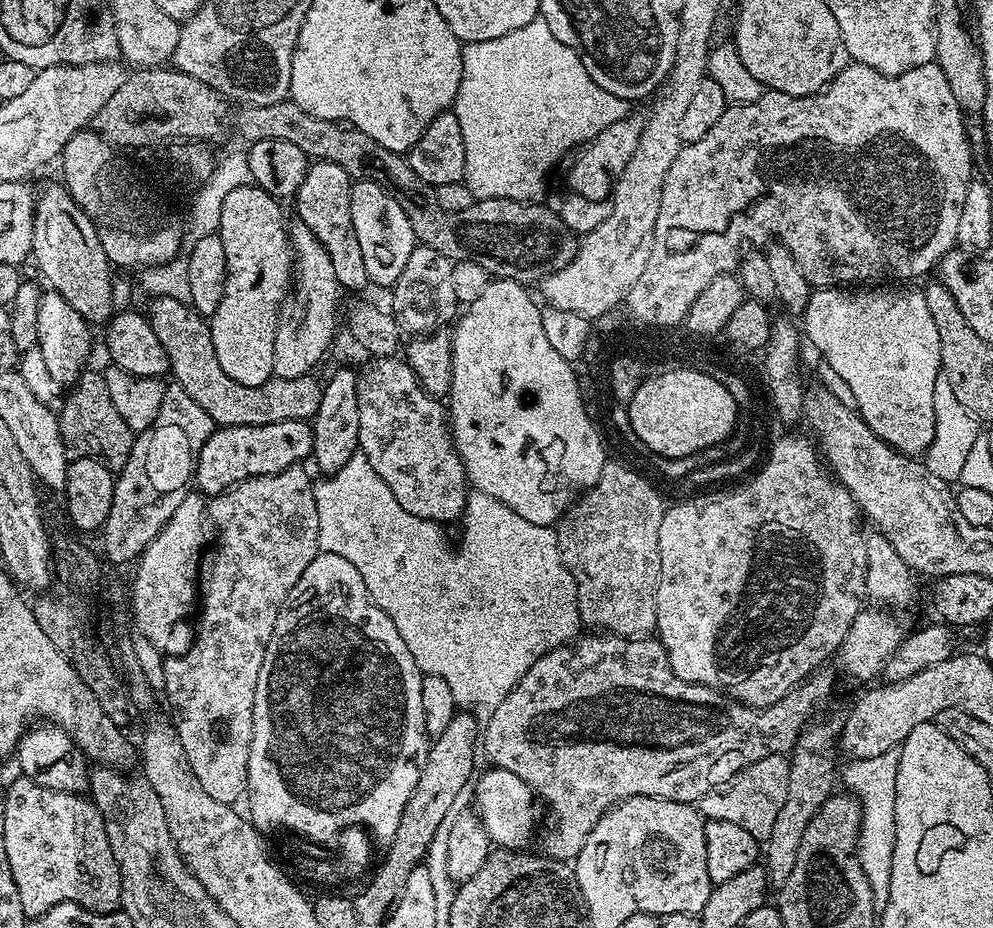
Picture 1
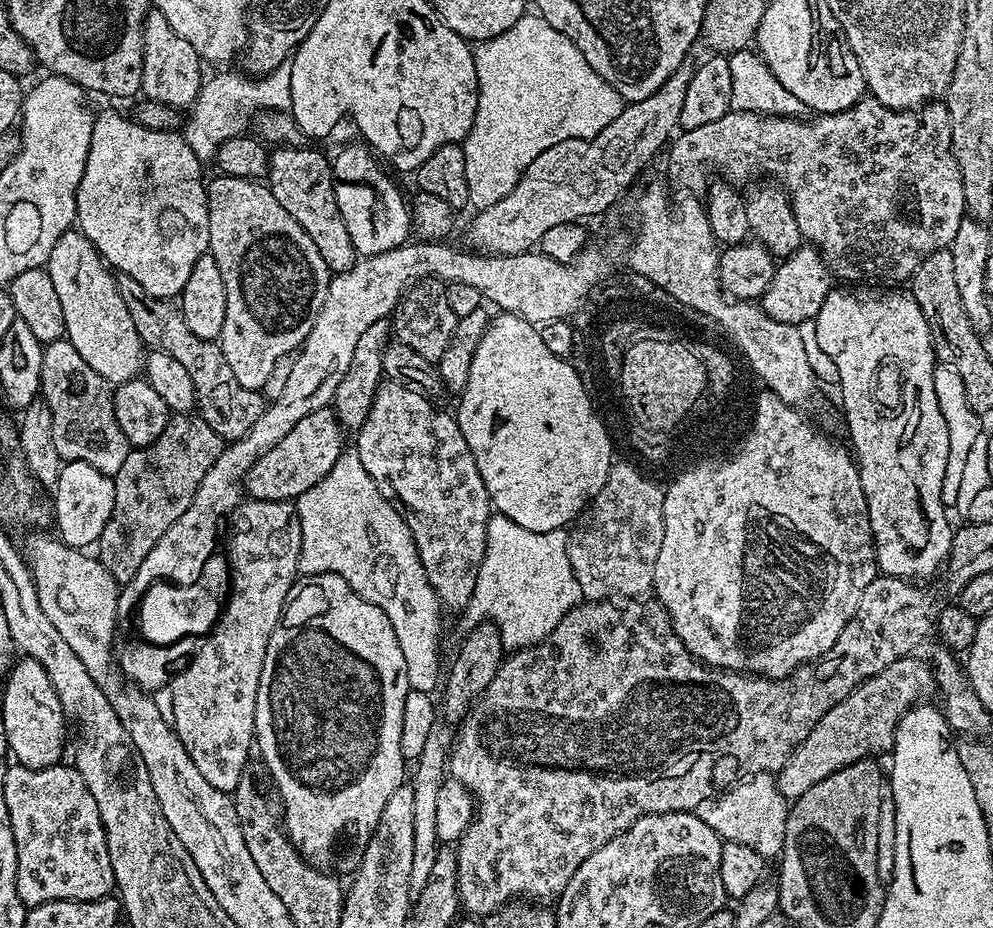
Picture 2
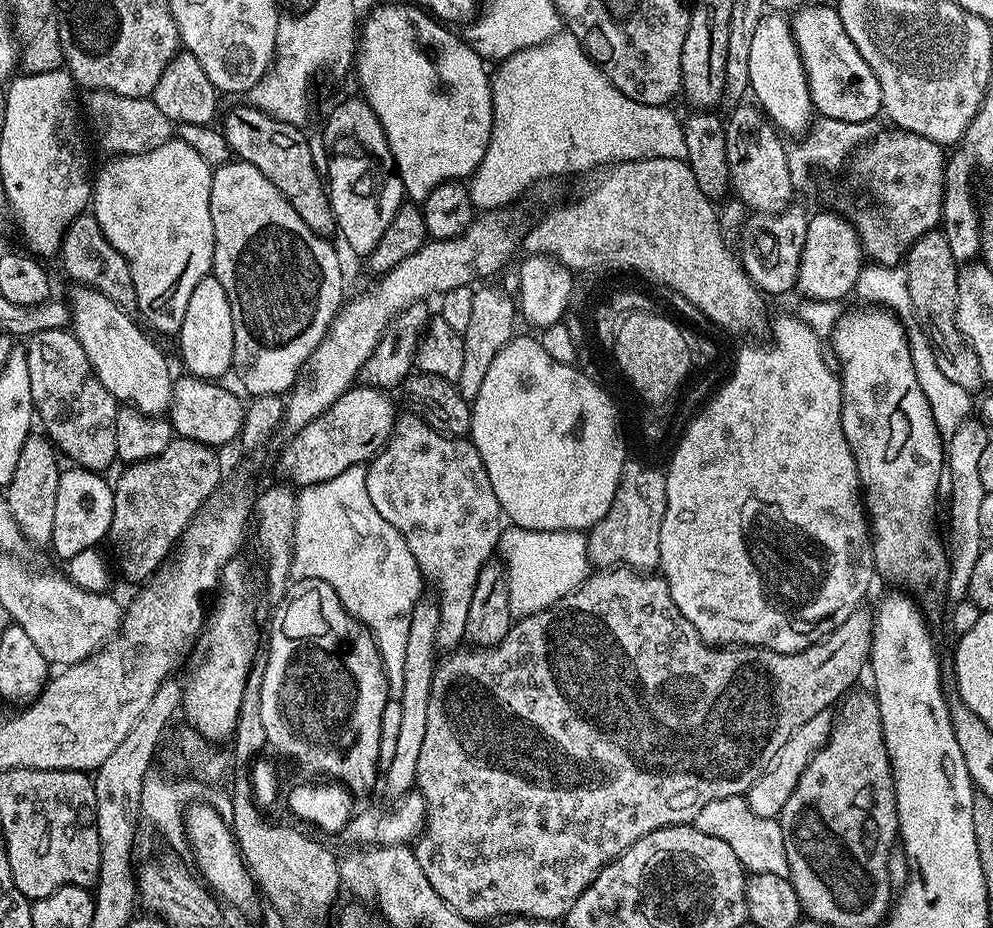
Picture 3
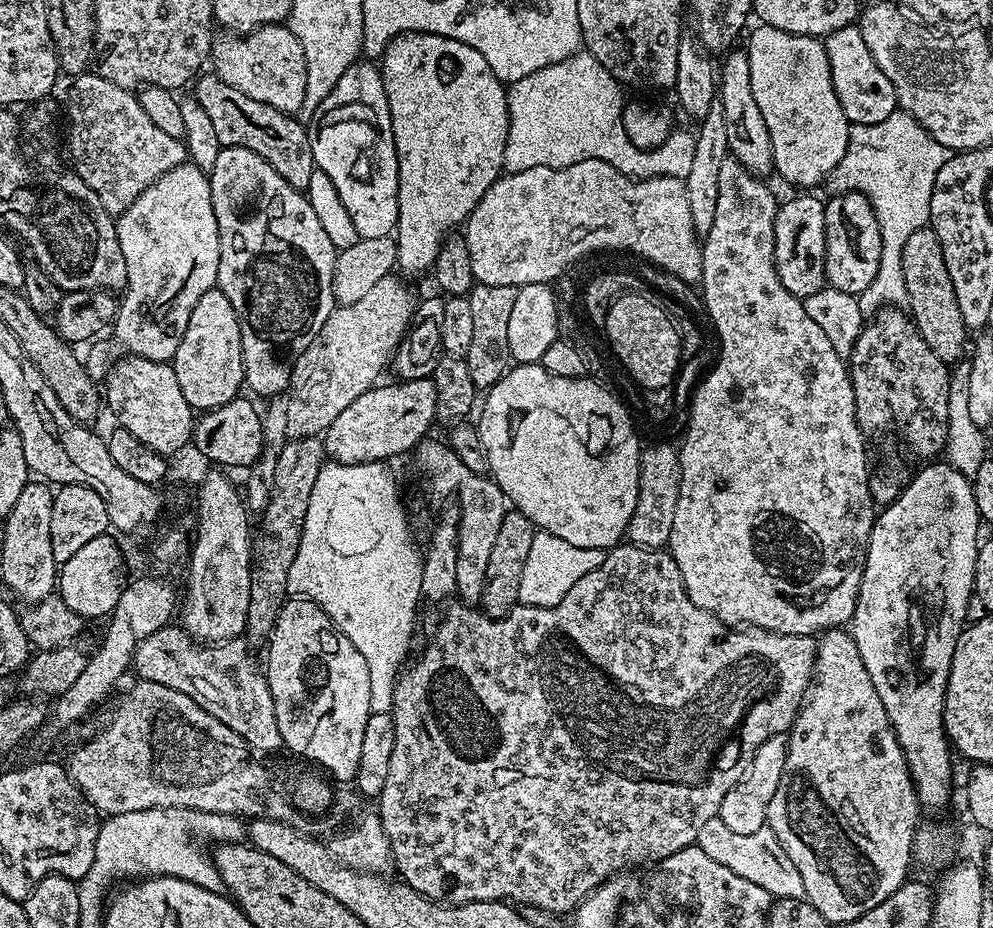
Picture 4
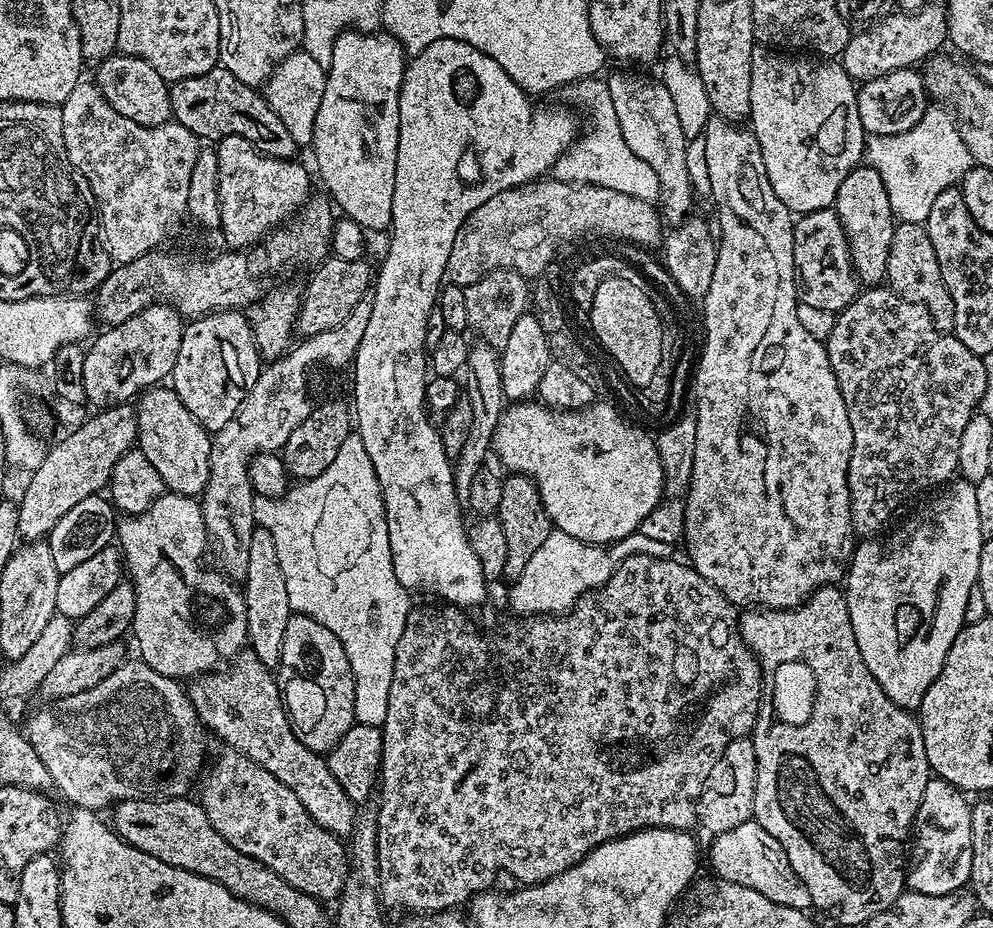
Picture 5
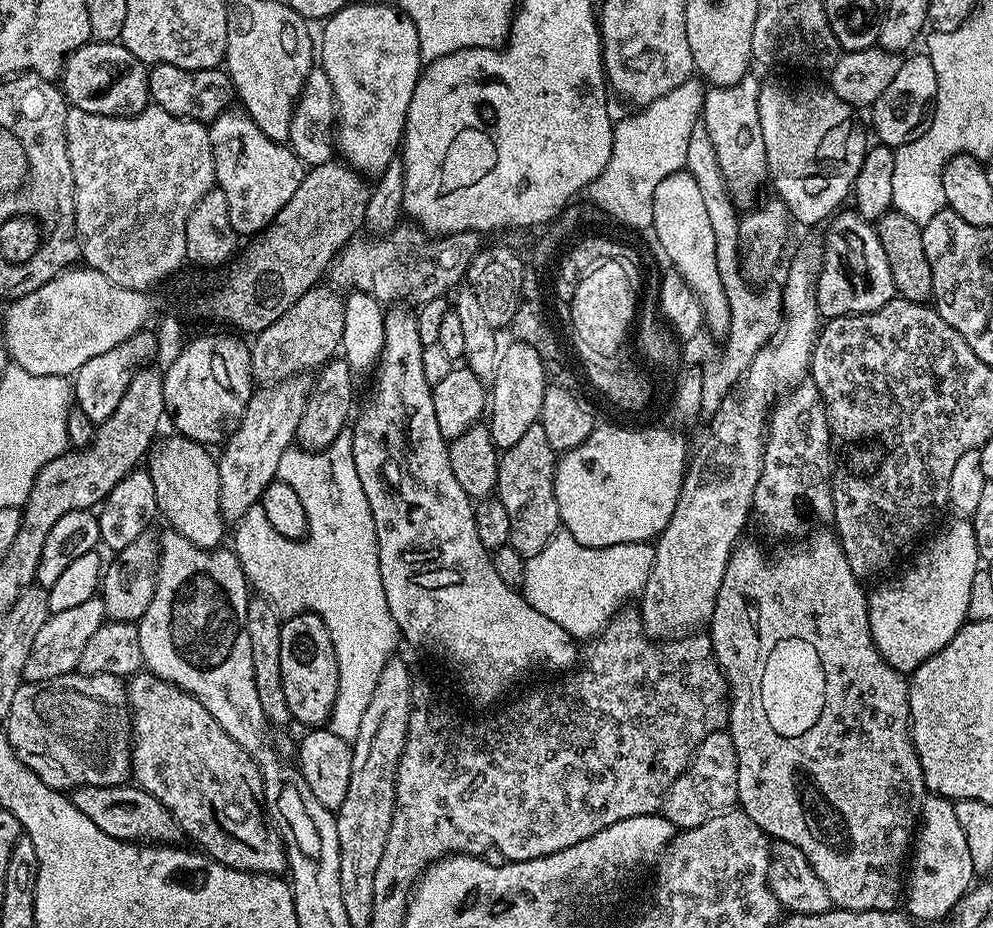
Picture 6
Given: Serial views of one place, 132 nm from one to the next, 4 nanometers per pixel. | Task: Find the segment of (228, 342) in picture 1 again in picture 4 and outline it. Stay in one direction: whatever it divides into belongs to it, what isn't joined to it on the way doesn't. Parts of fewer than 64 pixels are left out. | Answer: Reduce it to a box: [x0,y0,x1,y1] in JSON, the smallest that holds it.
[208,148,337,396]

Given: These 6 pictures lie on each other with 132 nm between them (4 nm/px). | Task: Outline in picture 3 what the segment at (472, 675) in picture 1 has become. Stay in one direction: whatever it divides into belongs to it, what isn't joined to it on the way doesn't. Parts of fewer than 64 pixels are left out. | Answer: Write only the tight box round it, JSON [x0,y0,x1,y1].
[292,466,590,682]

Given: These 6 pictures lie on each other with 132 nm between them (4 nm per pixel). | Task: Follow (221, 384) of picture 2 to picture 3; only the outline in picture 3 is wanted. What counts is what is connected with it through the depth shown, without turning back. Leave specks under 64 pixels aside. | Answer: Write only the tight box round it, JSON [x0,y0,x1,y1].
[58,214,136,314]

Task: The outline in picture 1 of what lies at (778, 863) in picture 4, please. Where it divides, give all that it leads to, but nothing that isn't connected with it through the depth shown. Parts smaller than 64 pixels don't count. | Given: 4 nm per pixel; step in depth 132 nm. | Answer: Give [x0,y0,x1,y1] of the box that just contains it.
[698,755,789,841]

